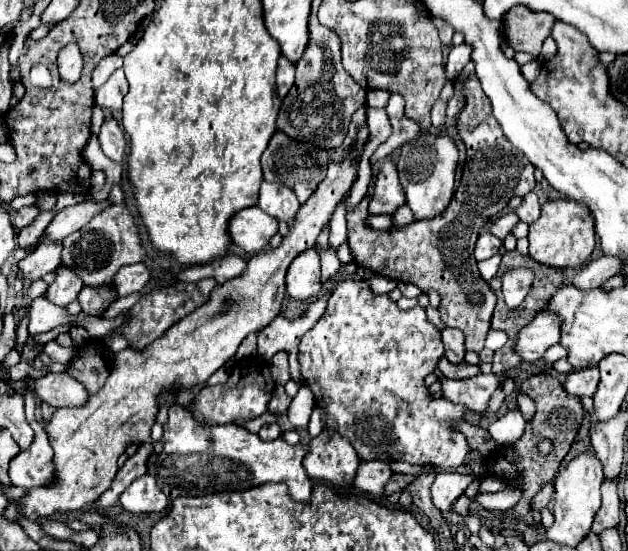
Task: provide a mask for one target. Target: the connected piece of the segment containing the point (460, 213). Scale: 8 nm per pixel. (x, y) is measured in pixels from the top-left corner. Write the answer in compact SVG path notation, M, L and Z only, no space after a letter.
M469 75L465 81L465 107L457 119L457 131L467 147L467 161L463 167L461 183L453 195L451 205L437 217L427 221L413 221L403 227L377 231L367 225L367 195L357 207L347 213L349 247L353 261L363 269L417 285L421 291L435 289L441 297L439 313L445 327L461 329L465 335L465 351L481 351L485 335L491 325L495 309L495 295L491 287L481 279L473 247L481 227L495 215L507 209L511 197L525 197L535 187L535 167L505 139L499 123L491 113L491 103L483 95L479 79Z

